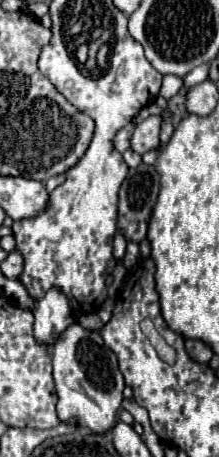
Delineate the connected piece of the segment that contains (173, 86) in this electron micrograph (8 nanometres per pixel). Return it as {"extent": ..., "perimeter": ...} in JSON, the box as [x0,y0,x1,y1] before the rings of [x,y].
{"extent":[161,75,183,99],"perimeter":[[[165,75],[163,85],[161,85],[161,97],[171,99],[179,89],[183,87],[183,79],[177,75]]]}

